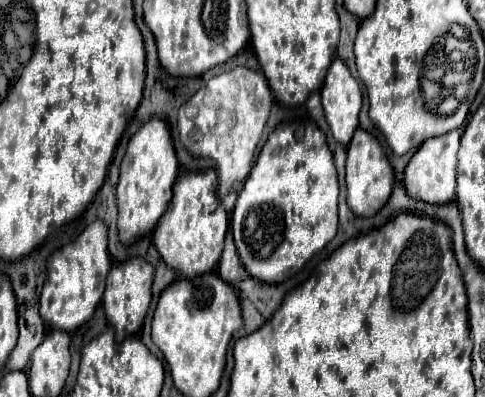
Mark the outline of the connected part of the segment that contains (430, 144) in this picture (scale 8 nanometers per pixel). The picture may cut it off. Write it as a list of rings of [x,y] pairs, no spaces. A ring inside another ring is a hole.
[[[451,130],[443,136],[427,138],[419,150],[409,160],[403,172],[403,186],[415,200],[427,200],[427,204],[447,204],[455,198],[455,166],[457,166],[457,150],[459,150],[461,130]]]

